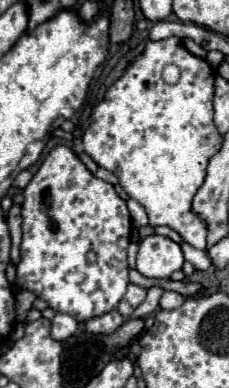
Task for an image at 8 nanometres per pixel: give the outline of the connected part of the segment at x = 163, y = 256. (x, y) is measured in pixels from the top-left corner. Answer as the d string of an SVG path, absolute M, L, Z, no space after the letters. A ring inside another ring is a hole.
M149 235L141 241L137 253L137 271L151 279L167 279L183 267L183 253L177 243L161 235Z

